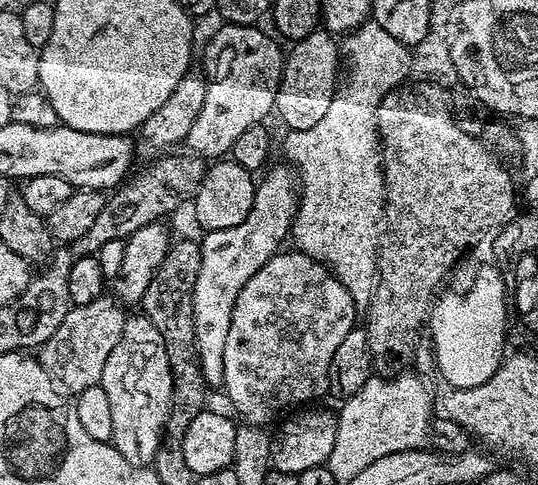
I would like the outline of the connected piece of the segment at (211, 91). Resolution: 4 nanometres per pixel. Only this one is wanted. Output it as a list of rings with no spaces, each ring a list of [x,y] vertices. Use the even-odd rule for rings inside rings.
[[[223,23],[221,27],[206,44],[204,79],[207,85],[204,106],[200,106],[200,115],[197,116],[196,122],[192,122],[192,130],[188,130],[188,138],[184,142],[193,155],[203,158],[225,157],[232,150],[236,138],[240,138],[240,134],[244,134],[248,126],[263,123],[267,119],[265,116],[274,112],[274,99],[282,77],[284,48],[281,48],[283,45],[269,31],[261,32],[261,27],[252,24]]]

